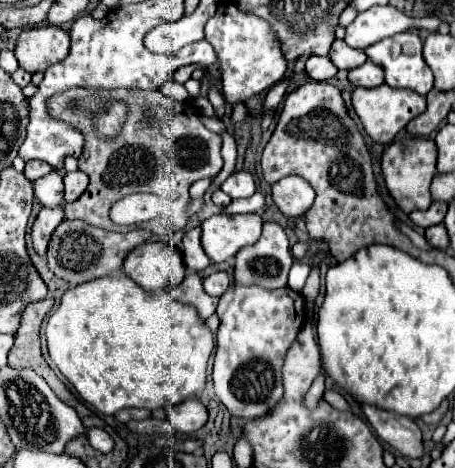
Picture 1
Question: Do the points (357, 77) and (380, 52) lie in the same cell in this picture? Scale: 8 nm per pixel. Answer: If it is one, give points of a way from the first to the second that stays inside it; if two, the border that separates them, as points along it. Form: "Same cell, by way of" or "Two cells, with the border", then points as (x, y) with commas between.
Two cells, with the border (368, 60), (374, 61), (377, 65), (379, 65), (379, 67), (383, 68), (385, 74), (385, 83)

